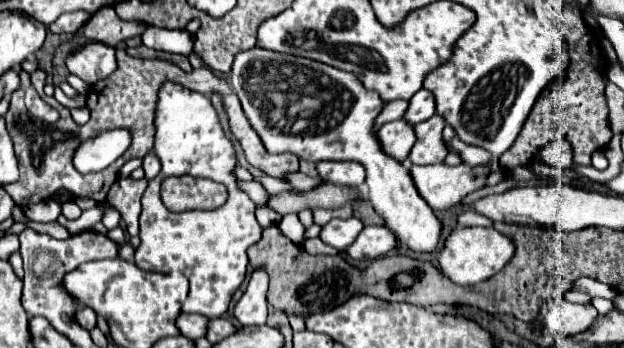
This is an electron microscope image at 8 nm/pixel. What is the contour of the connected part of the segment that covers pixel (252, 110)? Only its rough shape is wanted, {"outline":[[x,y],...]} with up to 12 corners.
{"outline":[[261,47],[231,85],[271,153],[357,161],[367,199],[417,253],[441,223],[373,125],[357,75]]}

